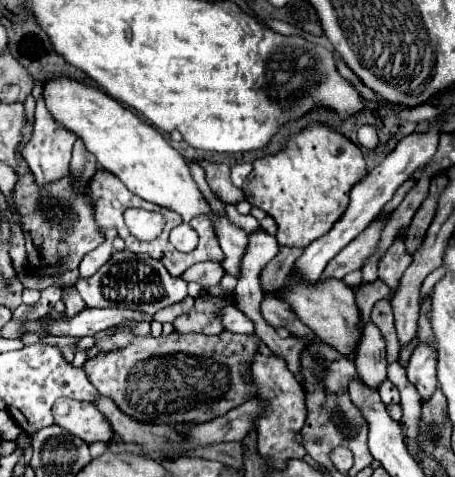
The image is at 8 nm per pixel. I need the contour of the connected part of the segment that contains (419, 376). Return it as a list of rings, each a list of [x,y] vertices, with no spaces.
[[[418,343],[408,363],[408,381],[416,387],[420,401],[428,401],[438,387],[436,349],[430,343]]]

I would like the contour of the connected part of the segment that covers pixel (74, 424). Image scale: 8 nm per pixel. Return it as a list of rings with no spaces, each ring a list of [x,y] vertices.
[[[60,399],[54,409],[56,425],[68,429],[72,435],[78,435],[86,443],[94,441],[114,441],[112,425],[98,413],[96,405],[80,403],[72,399]]]

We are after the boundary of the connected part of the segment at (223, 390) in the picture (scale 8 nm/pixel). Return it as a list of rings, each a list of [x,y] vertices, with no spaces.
[[[222,331],[220,335],[208,337],[198,333],[178,333],[172,335],[144,335],[136,337],[124,349],[114,349],[108,353],[96,353],[92,361],[84,363],[88,379],[100,391],[102,397],[112,399],[122,413],[128,417],[150,423],[150,425],[184,425],[184,423],[204,423],[218,415],[226,415],[230,409],[242,405],[246,399],[256,395],[256,385],[246,383],[242,377],[246,375],[246,367],[258,351],[258,337],[254,335],[234,335],[230,331]]]

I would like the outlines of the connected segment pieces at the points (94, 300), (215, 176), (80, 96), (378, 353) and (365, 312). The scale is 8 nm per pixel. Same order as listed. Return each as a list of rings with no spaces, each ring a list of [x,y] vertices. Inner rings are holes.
[[[112,251],[112,257],[108,263],[104,263],[96,275],[78,281],[76,289],[80,297],[86,301],[88,307],[120,307],[120,309],[132,309],[132,311],[144,311],[154,315],[156,311],[170,307],[174,303],[180,303],[188,297],[186,281],[172,277],[160,261],[148,257],[148,255],[136,255],[124,251]]]
[[[196,159],[194,163],[198,163],[204,171],[206,171],[206,181],[210,185],[210,189],[214,193],[220,195],[222,201],[234,205],[238,201],[244,201],[242,197],[242,191],[236,189],[230,181],[230,167],[228,165],[222,165],[222,163],[212,163],[212,161],[206,161],[206,159]]]
[[[58,79],[44,83],[44,99],[54,119],[66,129],[72,129],[84,141],[86,149],[96,155],[100,167],[114,173],[134,195],[172,209],[182,217],[184,223],[190,223],[194,217],[208,217],[218,237],[220,249],[226,255],[222,263],[224,271],[234,277],[240,275],[240,261],[248,245],[248,233],[234,225],[228,215],[218,215],[212,211],[210,203],[198,189],[186,159],[162,137],[158,129],[150,127],[144,119],[120,105],[116,99],[92,85],[82,85],[80,81]]]
[[[366,323],[362,329],[362,339],[356,347],[356,357],[354,357],[356,369],[360,379],[372,387],[378,389],[382,381],[386,381],[386,347],[384,347],[384,337],[380,329],[374,323]]]
[[[374,281],[374,283],[362,283],[356,291],[356,303],[360,307],[360,315],[362,315],[362,325],[370,319],[370,311],[374,307],[376,301],[386,299],[390,295],[390,289],[386,287],[386,283]]]

